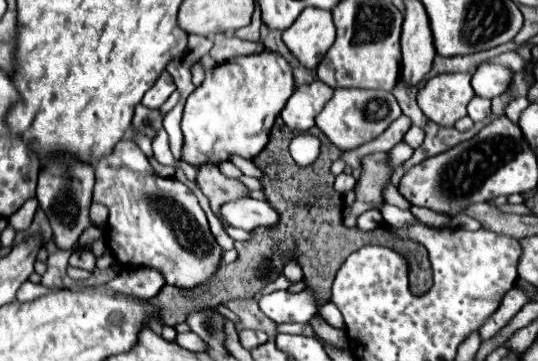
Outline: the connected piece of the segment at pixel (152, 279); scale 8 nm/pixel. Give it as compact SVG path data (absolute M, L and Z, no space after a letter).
M124 267L106 287L134 299L152 299L164 285L164 277L152 267Z

